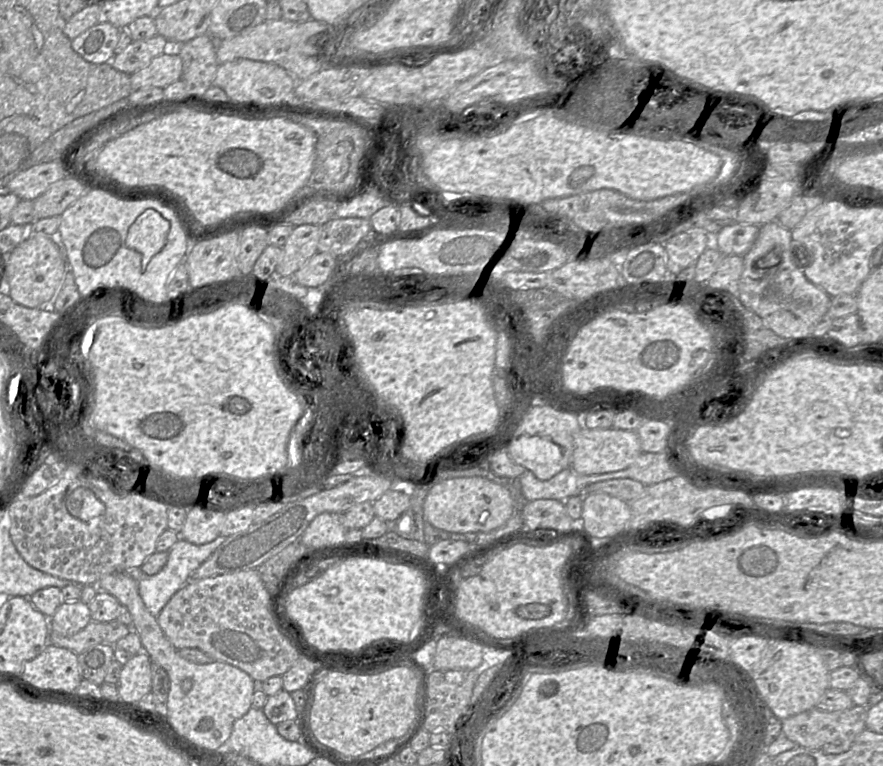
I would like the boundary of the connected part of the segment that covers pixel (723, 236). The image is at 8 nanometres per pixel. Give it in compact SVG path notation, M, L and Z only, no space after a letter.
M734 223L713 235L714 247L723 255L743 256L758 237L762 225Z

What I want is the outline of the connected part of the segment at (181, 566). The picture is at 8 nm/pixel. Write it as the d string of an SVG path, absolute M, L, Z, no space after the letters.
M220 535L209 543L196 545L180 537L169 549L167 563L157 574L147 575L140 567L133 567L124 572L131 575L138 582L139 594L146 608L153 616L157 617L171 597L190 581L192 573L198 569L225 539L226 537Z

